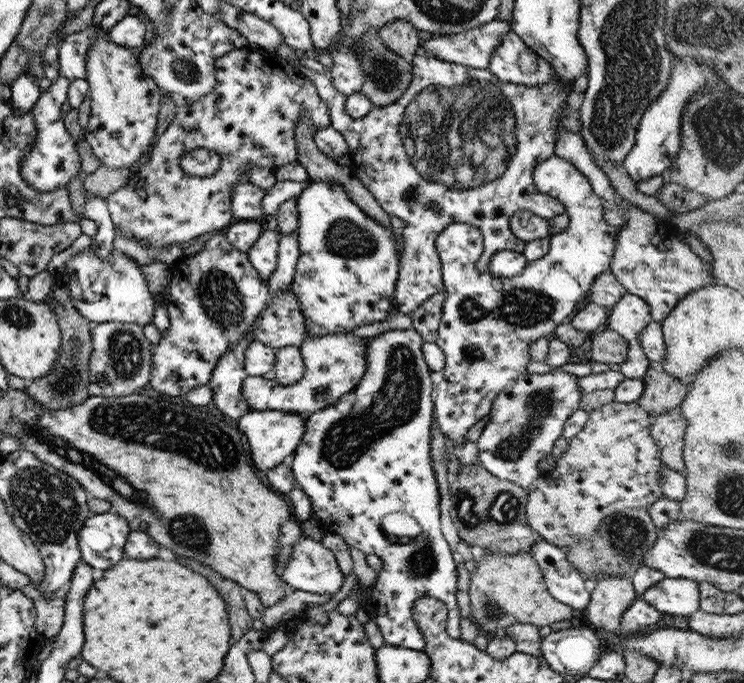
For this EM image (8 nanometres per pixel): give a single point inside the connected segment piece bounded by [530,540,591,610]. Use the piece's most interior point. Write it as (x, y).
(565, 583)

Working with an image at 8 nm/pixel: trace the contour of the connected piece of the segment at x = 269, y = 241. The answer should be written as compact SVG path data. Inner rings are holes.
M270 230L264 231L254 247L248 250L249 262L262 280L268 280L273 276L277 266L278 250L279 235Z

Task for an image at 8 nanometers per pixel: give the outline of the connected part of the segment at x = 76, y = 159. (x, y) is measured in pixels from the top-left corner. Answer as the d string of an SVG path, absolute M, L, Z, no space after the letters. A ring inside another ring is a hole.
M60 73L56 82L52 83L38 97L38 101L36 101L32 109L38 134L32 140L34 144L32 144L28 156L20 162L20 173L22 173L22 179L32 189L38 189L38 191L52 191L62 185L68 186L68 183L72 182L76 175L85 175L82 171L82 164L80 156L78 156L76 143L66 130L64 121L62 120L64 114L61 111L61 106L67 102L67 92L70 83L70 79Z

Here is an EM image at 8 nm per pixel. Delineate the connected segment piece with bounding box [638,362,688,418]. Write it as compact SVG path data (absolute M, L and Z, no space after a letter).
M650 362L649 366L643 377L645 388L638 404L653 418L678 408L687 394L688 386L664 373L660 363Z

